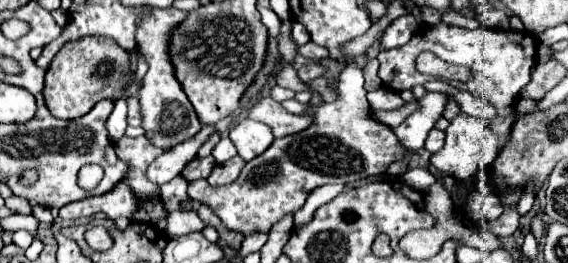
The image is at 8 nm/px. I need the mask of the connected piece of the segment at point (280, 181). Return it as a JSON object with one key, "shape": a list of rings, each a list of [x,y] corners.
{"shape":[[[352,61],[339,75],[338,99],[332,103],[298,103],[295,99],[282,102],[293,114],[312,115],[312,125],[298,135],[274,139],[274,143],[258,157],[246,163],[240,177],[230,187],[210,187],[206,181],[192,183],[188,197],[208,203],[222,223],[244,235],[254,231],[270,231],[270,227],[286,213],[296,213],[308,193],[326,183],[346,185],[370,175],[386,173],[392,161],[406,155],[396,135],[388,127],[380,127],[368,115],[362,65]]]}

